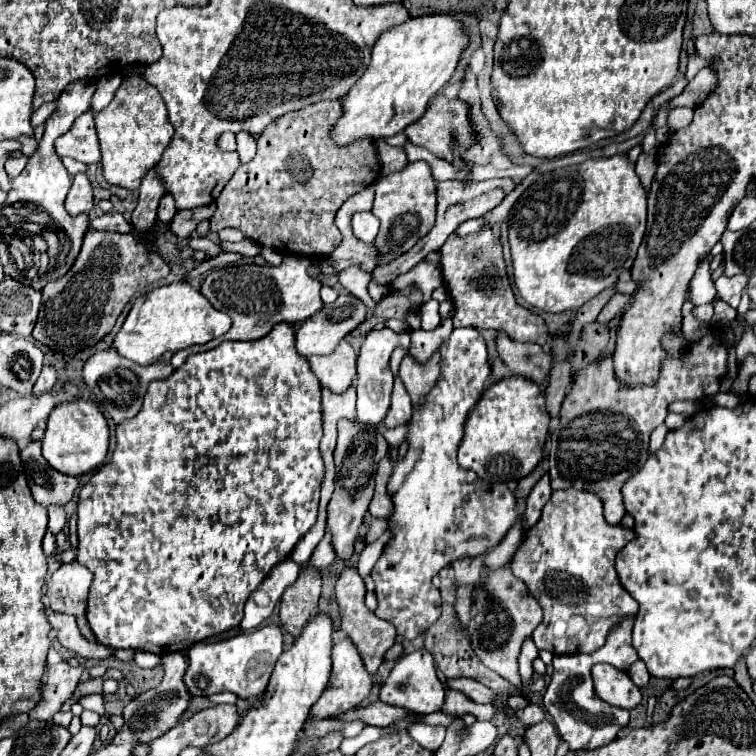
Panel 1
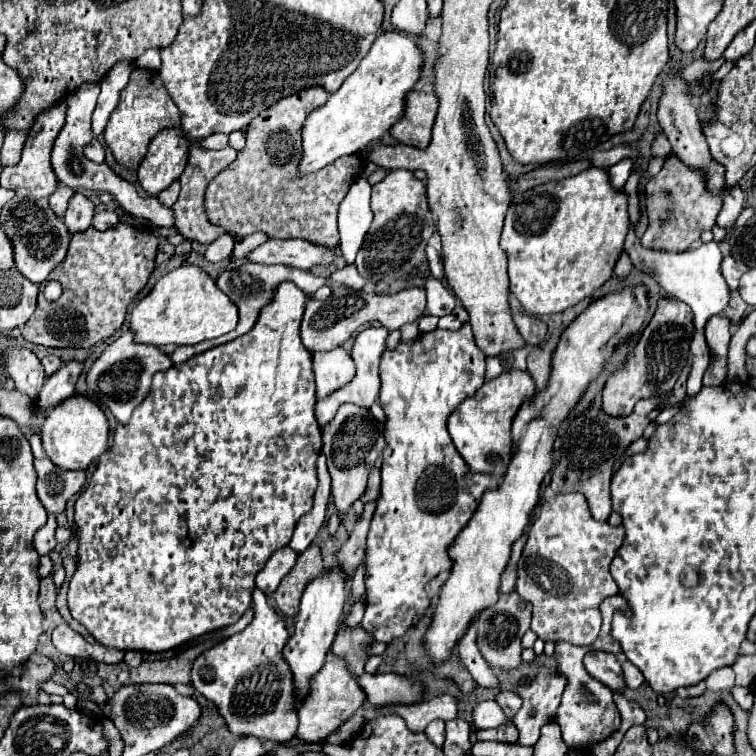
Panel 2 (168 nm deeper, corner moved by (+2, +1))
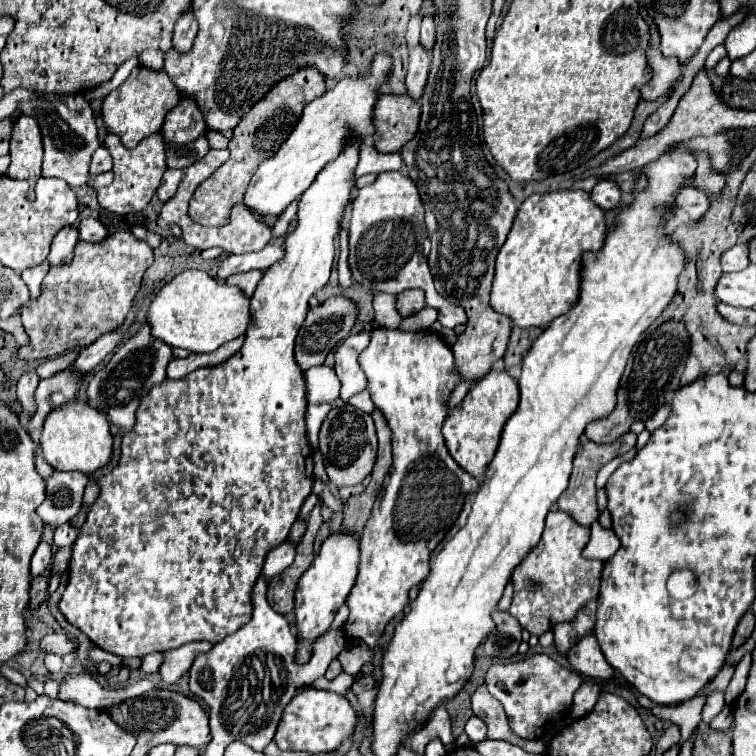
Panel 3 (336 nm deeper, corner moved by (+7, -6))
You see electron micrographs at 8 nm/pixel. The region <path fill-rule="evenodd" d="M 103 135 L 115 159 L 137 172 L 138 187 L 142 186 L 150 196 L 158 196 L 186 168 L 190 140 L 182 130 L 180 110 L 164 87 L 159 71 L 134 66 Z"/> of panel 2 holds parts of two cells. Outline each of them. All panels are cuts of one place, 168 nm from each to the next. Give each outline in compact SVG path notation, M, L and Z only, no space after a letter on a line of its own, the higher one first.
M134 66L128 84L120 91L118 105L110 114L103 135L105 144L111 149L115 159L130 170L137 171L154 136L164 129L179 126L180 110L164 87L159 71Z
M181 126L156 134L136 171L138 187L142 186L150 196L158 196L184 172L189 147L190 140Z

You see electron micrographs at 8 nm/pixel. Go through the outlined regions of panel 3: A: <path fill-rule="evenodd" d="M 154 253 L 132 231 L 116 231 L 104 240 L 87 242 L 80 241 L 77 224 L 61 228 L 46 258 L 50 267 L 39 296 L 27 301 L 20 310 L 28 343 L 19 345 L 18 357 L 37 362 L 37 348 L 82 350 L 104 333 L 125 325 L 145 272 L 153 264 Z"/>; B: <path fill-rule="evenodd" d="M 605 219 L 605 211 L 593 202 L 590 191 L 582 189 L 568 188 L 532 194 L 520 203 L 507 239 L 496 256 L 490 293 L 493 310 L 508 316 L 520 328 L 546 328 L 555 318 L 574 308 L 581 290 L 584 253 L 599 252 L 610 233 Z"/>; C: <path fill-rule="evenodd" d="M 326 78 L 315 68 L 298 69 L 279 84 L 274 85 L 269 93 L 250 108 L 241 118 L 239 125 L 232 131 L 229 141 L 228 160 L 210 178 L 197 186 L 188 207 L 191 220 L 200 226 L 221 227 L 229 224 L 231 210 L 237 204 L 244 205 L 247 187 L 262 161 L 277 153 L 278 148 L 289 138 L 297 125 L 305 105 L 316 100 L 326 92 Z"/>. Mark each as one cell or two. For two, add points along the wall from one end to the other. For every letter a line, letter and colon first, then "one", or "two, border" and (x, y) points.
A: two, border (79, 241), (74, 245), (73, 256), (68, 263), (50, 266)
B: one
C: one

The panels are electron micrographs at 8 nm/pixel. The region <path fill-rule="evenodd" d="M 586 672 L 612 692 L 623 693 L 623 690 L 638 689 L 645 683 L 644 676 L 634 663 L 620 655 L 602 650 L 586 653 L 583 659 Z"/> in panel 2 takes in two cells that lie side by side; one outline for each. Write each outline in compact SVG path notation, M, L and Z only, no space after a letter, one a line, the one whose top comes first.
M602 650L586 653L583 659L586 672L612 692L623 693L626 689L620 655Z
M622 657L621 667L623 669L624 682L628 689L638 689L642 683L645 683L644 676L634 663Z

